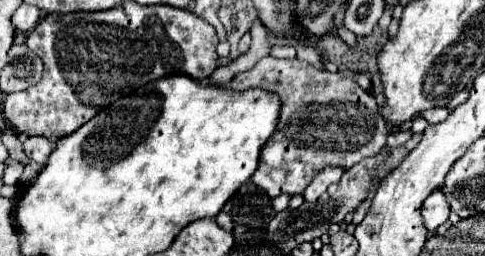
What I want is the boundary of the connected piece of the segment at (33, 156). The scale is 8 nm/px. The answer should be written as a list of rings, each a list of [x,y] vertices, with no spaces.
[[[32,136],[24,142],[24,152],[30,160],[38,162],[38,164],[46,164],[50,152],[54,150],[54,142],[46,140],[44,136]]]

